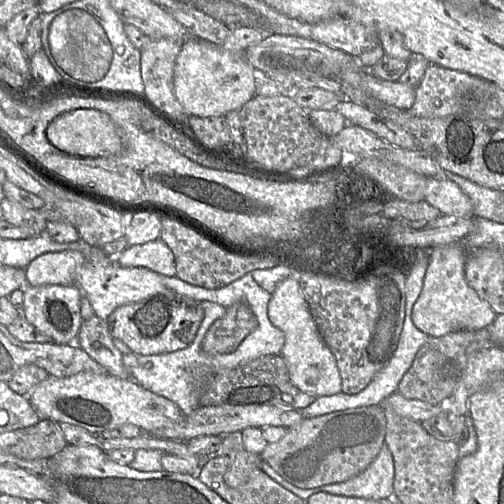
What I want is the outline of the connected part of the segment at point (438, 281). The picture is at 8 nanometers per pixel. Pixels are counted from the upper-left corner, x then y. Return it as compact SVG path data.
M463 237L452 244L430 249L423 288L412 310L414 325L429 336L439 337L460 330L486 328L497 316L466 280L465 263L469 253L470 247Z

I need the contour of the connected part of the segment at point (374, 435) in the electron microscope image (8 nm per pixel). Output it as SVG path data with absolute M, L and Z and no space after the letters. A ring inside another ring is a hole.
M382 405L361 406L304 418L298 424L287 428L286 434L279 441L268 443L260 457L292 485L301 489L318 488L347 481L363 472L377 457L385 443L385 435L386 417Z

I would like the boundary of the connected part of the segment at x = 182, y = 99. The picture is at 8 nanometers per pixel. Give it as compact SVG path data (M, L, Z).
M240 26L231 29L221 45L189 38L181 47L174 66L173 91L188 117L225 116L230 111L239 110L257 94L257 71L245 60L244 51L271 33L263 27Z

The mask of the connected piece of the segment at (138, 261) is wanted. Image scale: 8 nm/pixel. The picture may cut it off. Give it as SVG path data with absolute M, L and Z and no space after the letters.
M161 239L127 246L116 258L121 267L146 268L168 277L176 276L174 254Z

